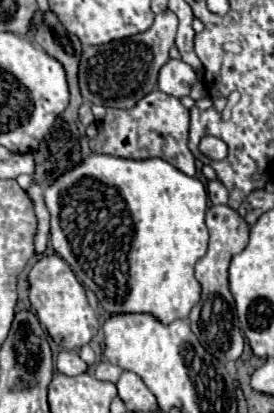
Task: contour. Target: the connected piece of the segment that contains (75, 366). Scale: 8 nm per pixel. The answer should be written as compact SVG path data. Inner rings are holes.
M62 350L58 354L56 368L58 368L58 372L62 372L66 376L78 376L78 374L82 374L82 372L88 370L86 362L76 352L66 352L66 350Z

